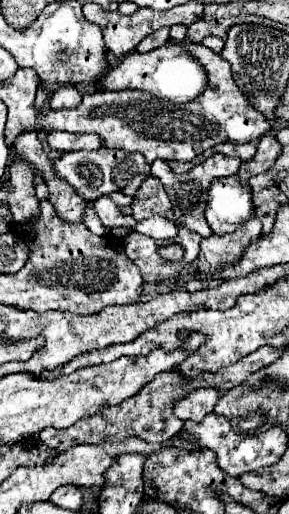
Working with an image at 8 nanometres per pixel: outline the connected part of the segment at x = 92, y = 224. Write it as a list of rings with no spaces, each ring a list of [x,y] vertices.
[[[86,208],[84,224],[86,224],[86,228],[88,228],[92,234],[96,234],[96,236],[104,236],[104,234],[106,234],[106,228],[102,226],[102,222],[100,222],[100,220],[96,218],[96,214],[92,214],[92,210],[88,210],[88,208]]]

